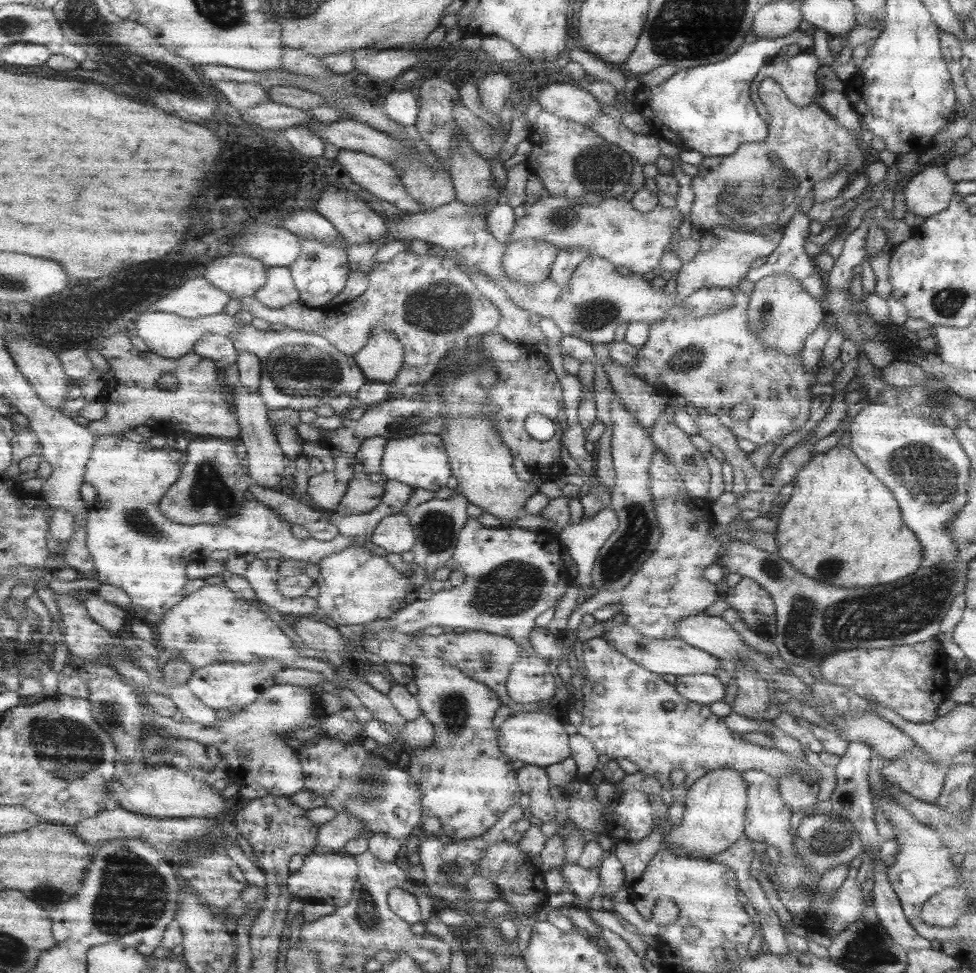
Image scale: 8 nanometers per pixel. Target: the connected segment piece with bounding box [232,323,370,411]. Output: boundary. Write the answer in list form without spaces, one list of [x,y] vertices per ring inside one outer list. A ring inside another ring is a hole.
[[[249,323],[232,339],[240,352],[257,354],[263,360],[265,366],[260,393],[264,395],[267,405],[274,410],[308,410],[320,406],[320,403],[316,402],[324,402],[328,398],[357,398],[364,386],[370,383],[355,356],[347,355],[328,338],[319,334],[293,328],[264,331]]]

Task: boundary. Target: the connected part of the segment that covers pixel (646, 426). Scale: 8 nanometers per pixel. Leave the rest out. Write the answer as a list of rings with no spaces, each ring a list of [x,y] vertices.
[[[609,359],[604,364],[604,370],[609,376],[614,395],[650,436],[654,423],[666,410],[665,398],[657,393],[654,385],[629,374],[626,367],[620,366],[614,360]]]

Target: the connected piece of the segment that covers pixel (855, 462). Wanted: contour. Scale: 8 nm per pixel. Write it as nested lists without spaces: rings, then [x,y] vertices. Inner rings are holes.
[[[832,447],[829,451],[816,455],[812,461],[808,461],[795,476],[793,483],[793,491],[784,503],[784,507],[779,515],[779,521],[775,537],[777,540],[777,555],[783,558],[788,564],[792,565],[794,570],[802,572],[802,575],[808,578],[820,580],[820,583],[828,582],[828,585],[834,586],[848,586],[848,588],[864,588],[864,586],[876,586],[876,584],[890,584],[896,582],[906,576],[916,572],[920,568],[923,561],[923,548],[918,540],[918,537],[902,522],[902,515],[900,514],[900,507],[894,500],[894,495],[874,474],[870,474],[859,458],[846,447]]]

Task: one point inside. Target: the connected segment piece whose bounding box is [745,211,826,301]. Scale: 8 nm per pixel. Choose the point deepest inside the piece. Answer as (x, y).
(790, 258)

